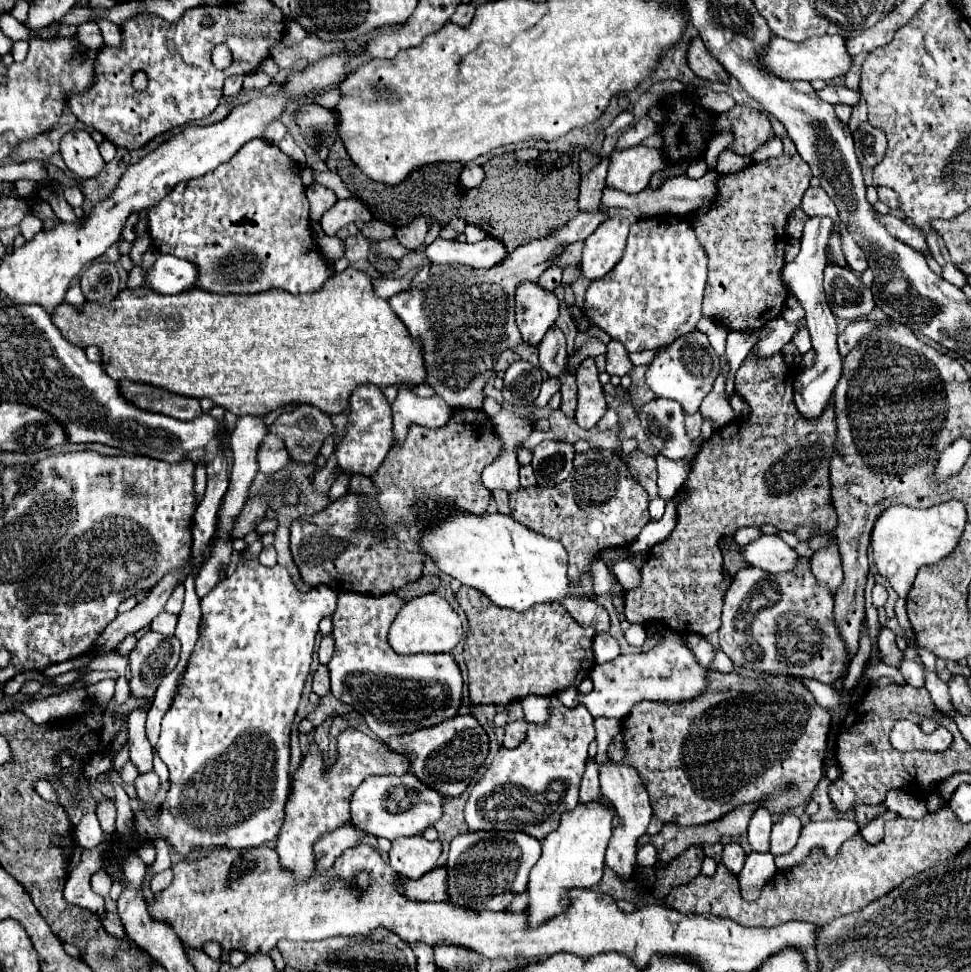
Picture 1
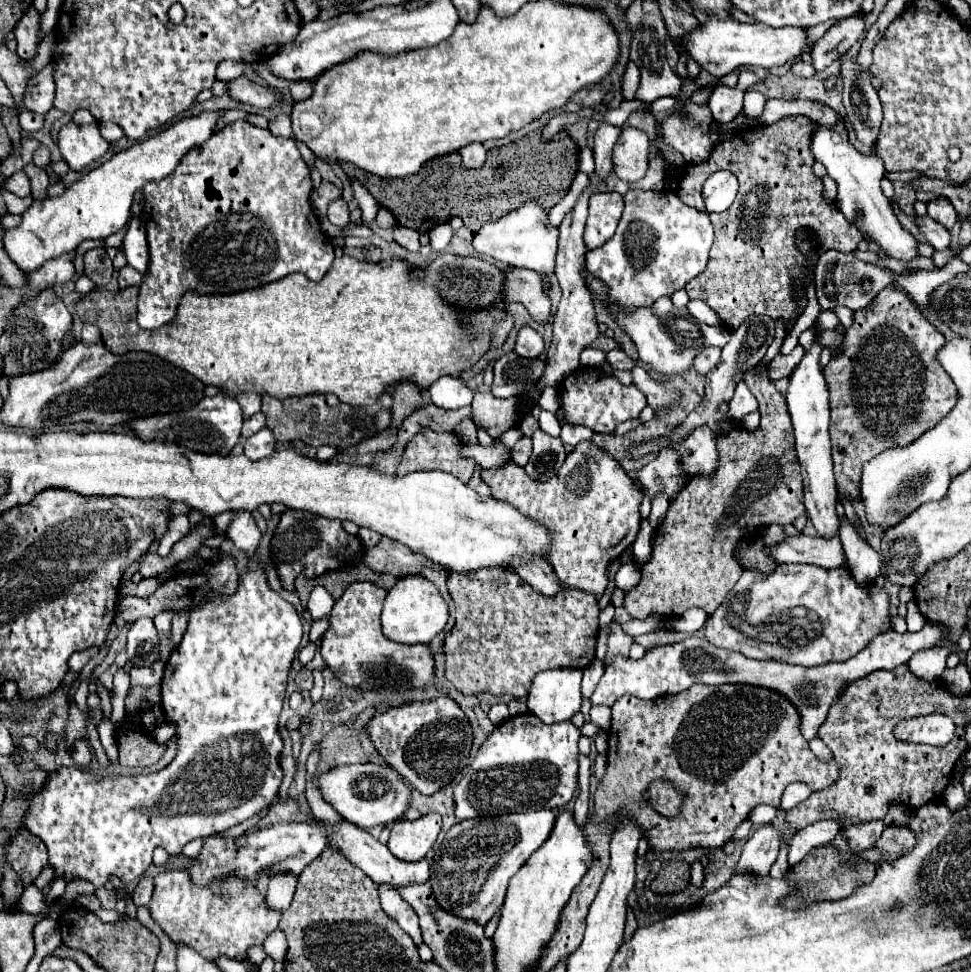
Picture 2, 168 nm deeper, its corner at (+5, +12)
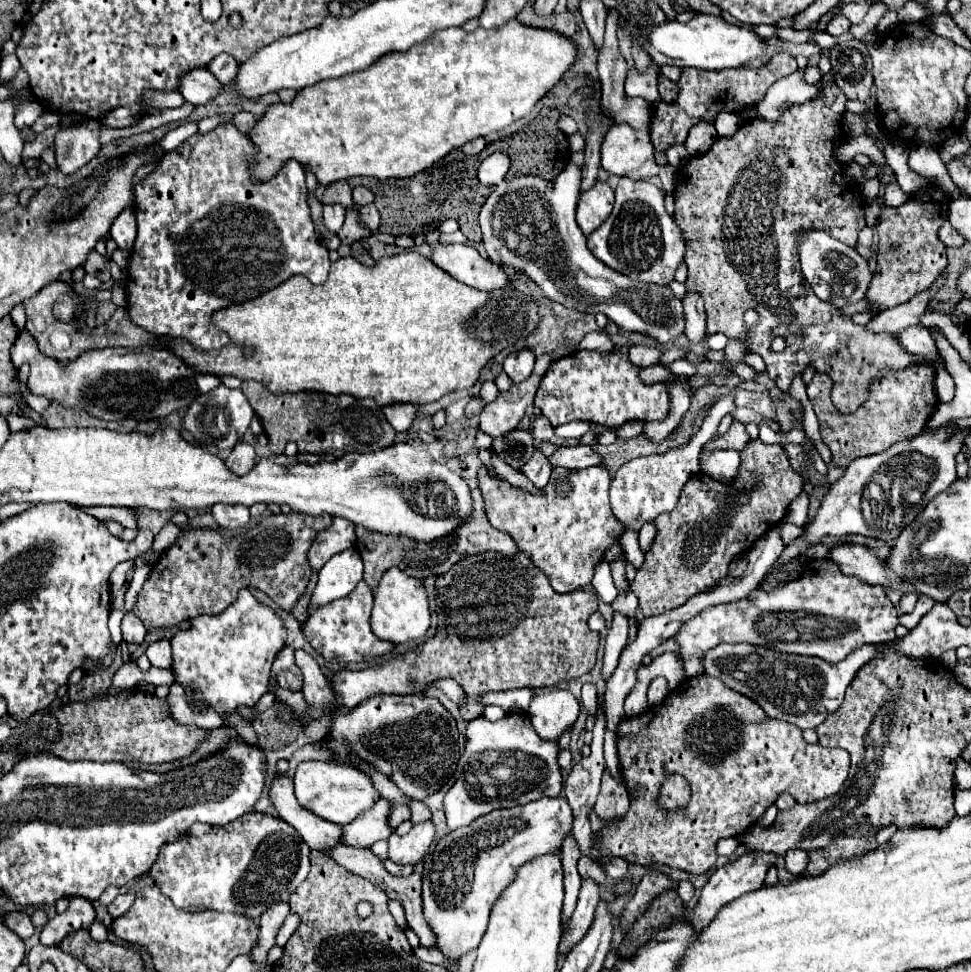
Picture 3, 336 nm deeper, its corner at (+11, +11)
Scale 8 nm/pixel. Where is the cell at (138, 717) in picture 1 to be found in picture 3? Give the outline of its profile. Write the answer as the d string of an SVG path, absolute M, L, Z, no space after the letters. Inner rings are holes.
M127 614L123 618L121 630L123 630L123 640L127 644L141 644L145 640L145 634L147 634L143 622L135 614Z

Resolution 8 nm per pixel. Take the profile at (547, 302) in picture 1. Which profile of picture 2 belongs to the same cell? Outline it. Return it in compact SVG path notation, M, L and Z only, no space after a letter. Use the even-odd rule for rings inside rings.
M525 325L519 335L517 335L517 343L515 343L515 353L517 355L525 355L527 359L537 359L541 353L545 351L545 343L543 337L531 329L529 325Z

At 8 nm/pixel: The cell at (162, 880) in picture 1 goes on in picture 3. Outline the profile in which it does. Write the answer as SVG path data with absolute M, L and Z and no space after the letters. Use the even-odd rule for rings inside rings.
M123 892L123 894L119 894L111 904L109 904L109 912L111 912L111 916L123 916L131 906L133 906L133 902L135 902L135 894L133 892Z

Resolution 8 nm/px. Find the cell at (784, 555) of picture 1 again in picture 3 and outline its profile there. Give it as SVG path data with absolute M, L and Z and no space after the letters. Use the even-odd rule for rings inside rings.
M835 544L829 548L829 560L839 564L841 572L857 576L869 584L879 584L887 588L899 588L901 578L893 576L883 568L883 560L875 558L861 544Z

